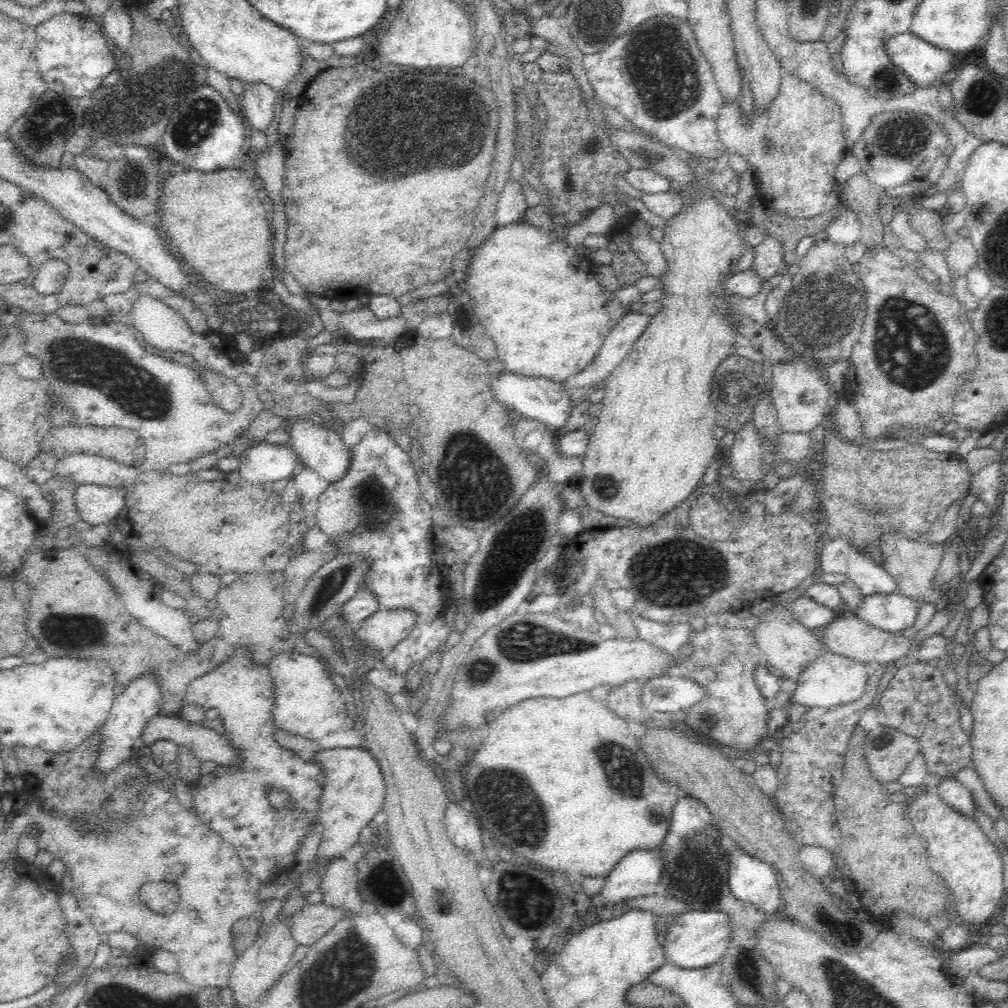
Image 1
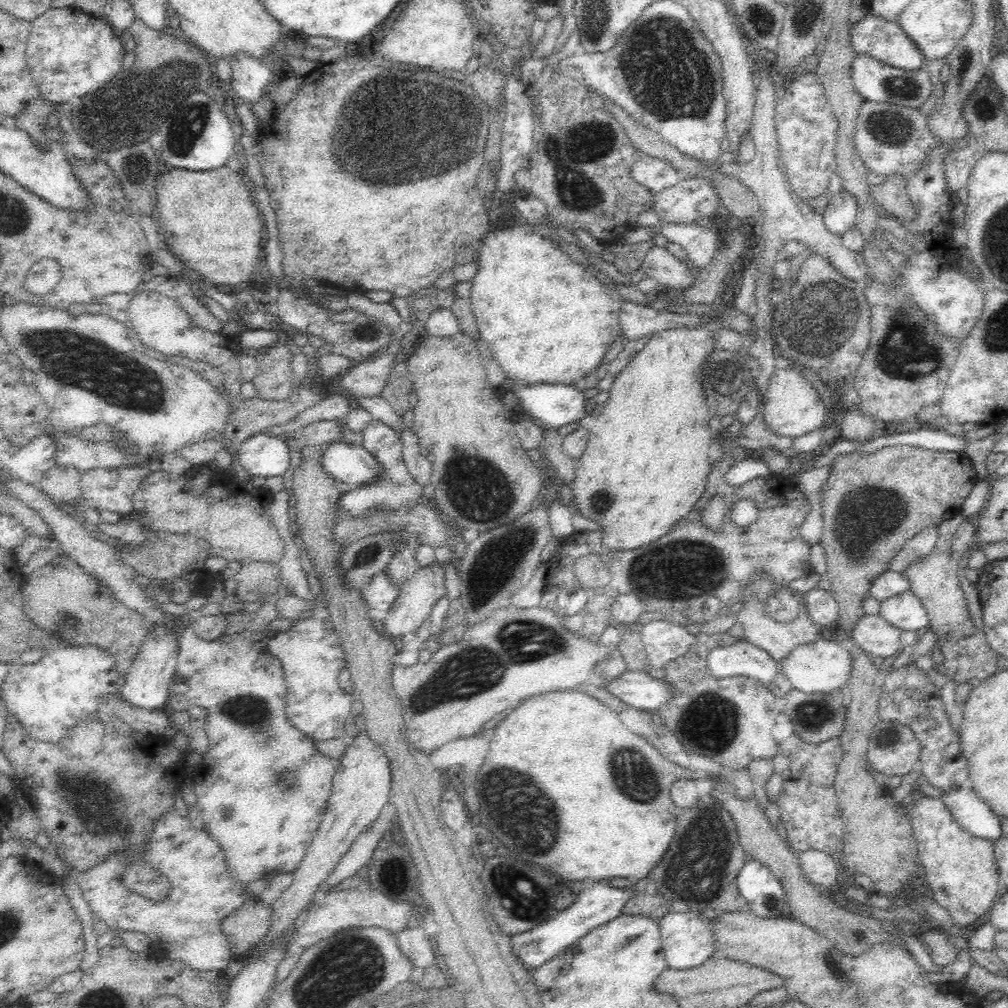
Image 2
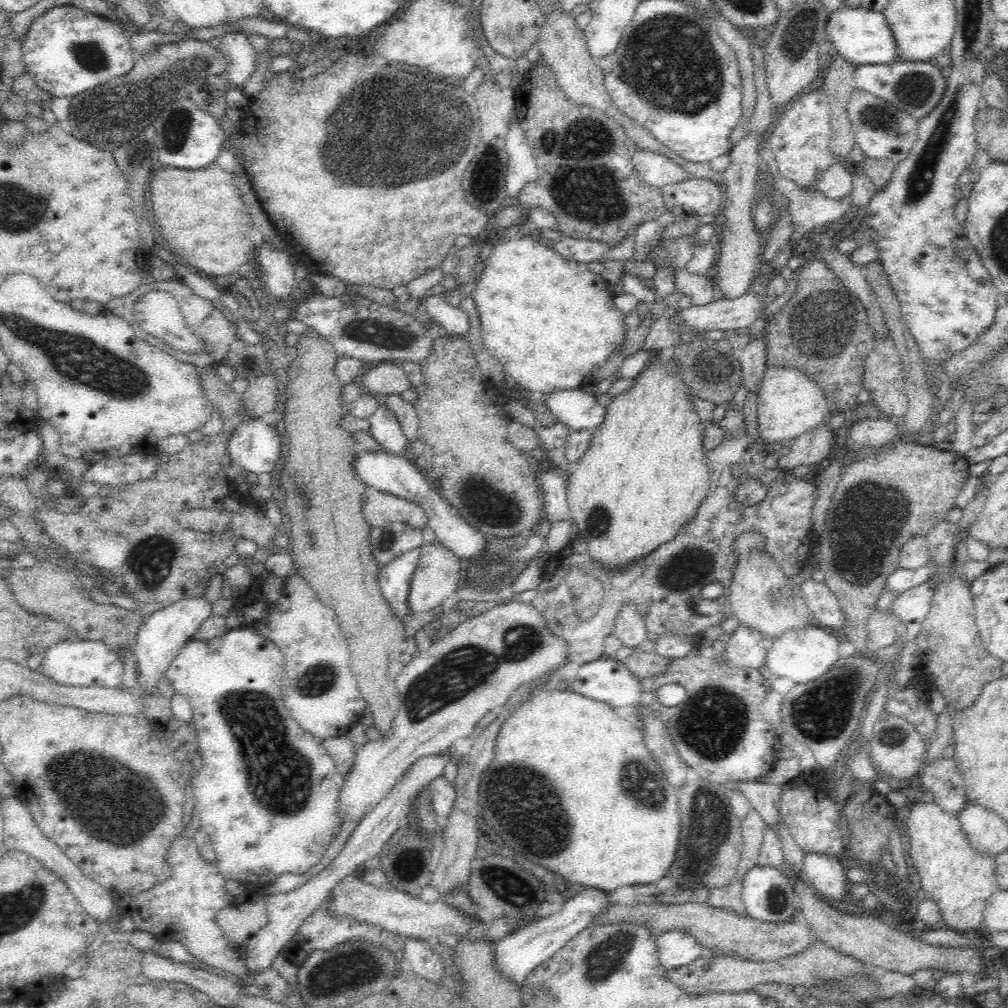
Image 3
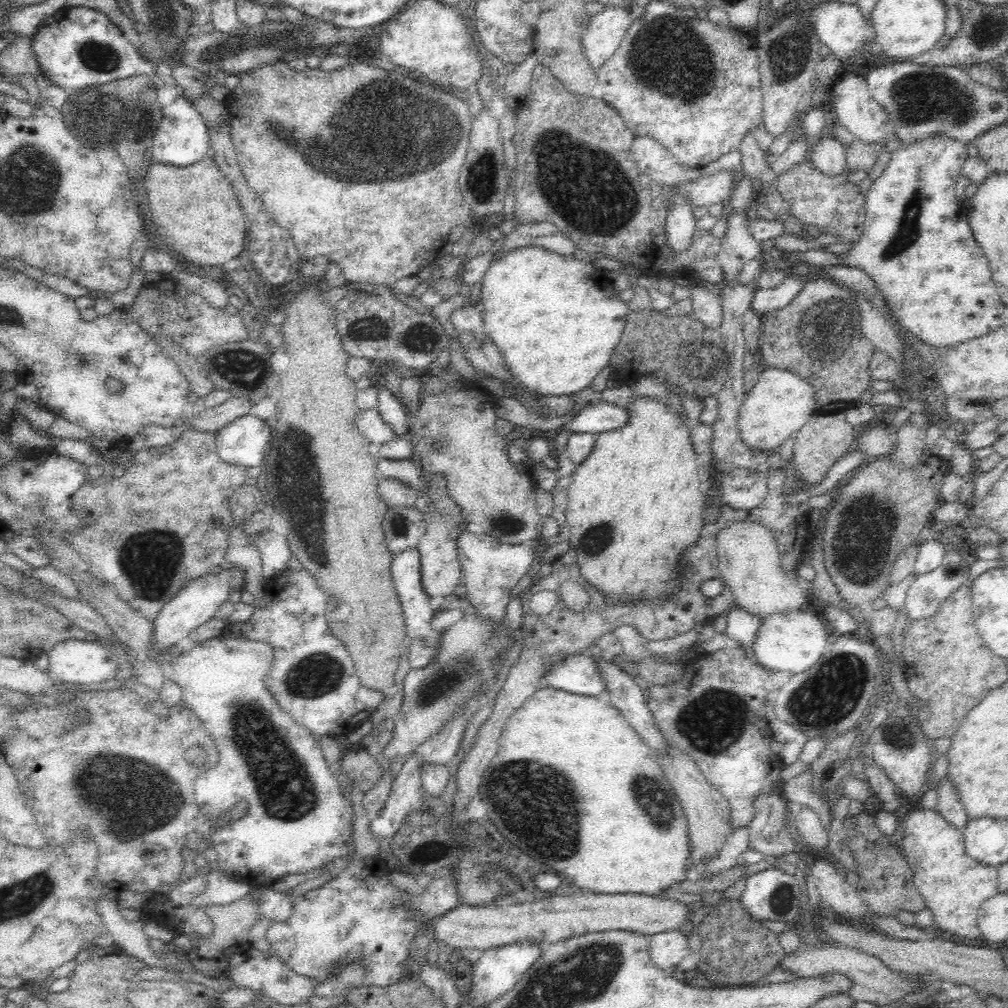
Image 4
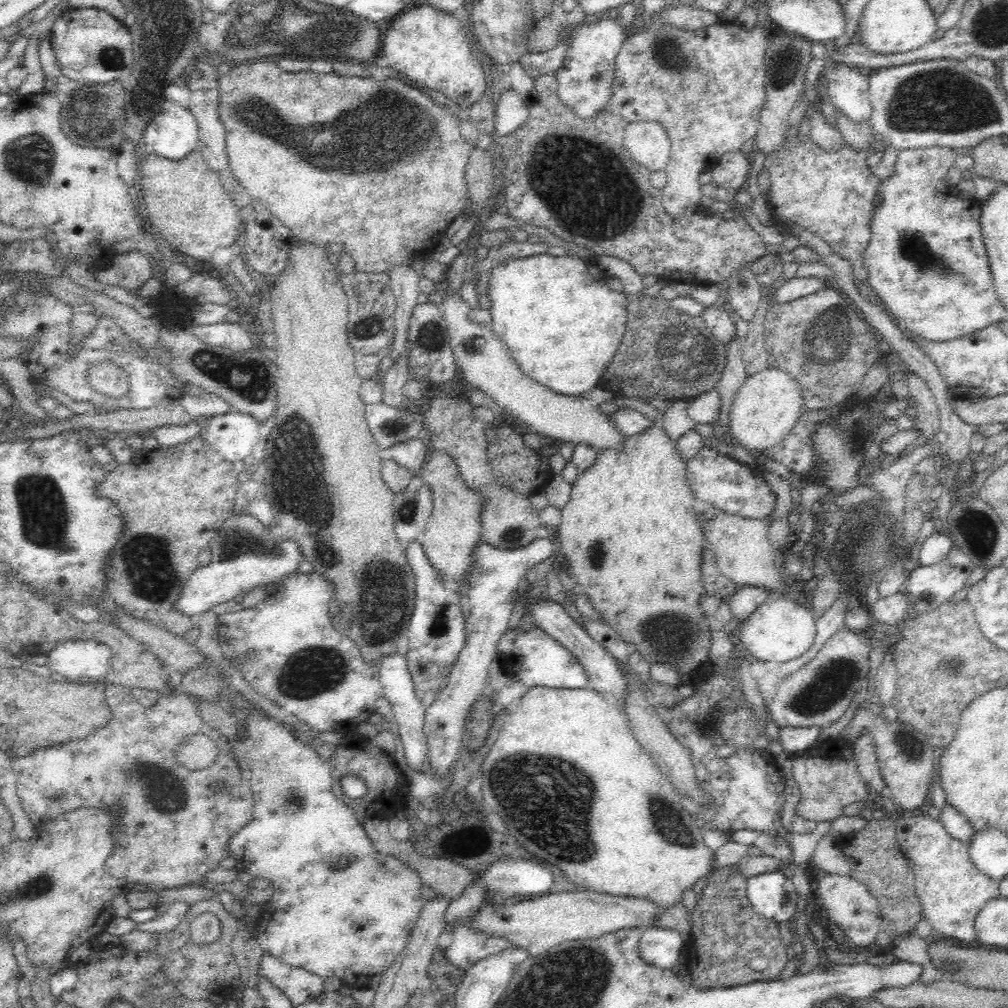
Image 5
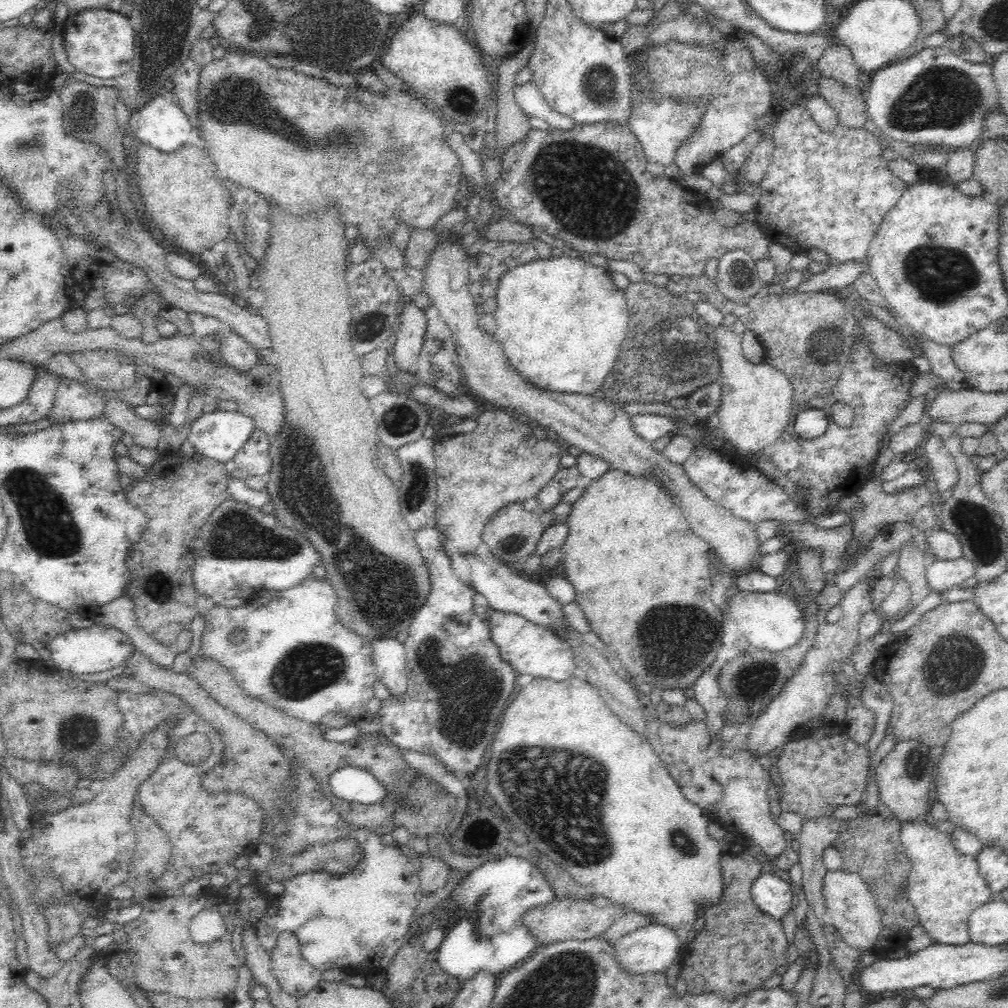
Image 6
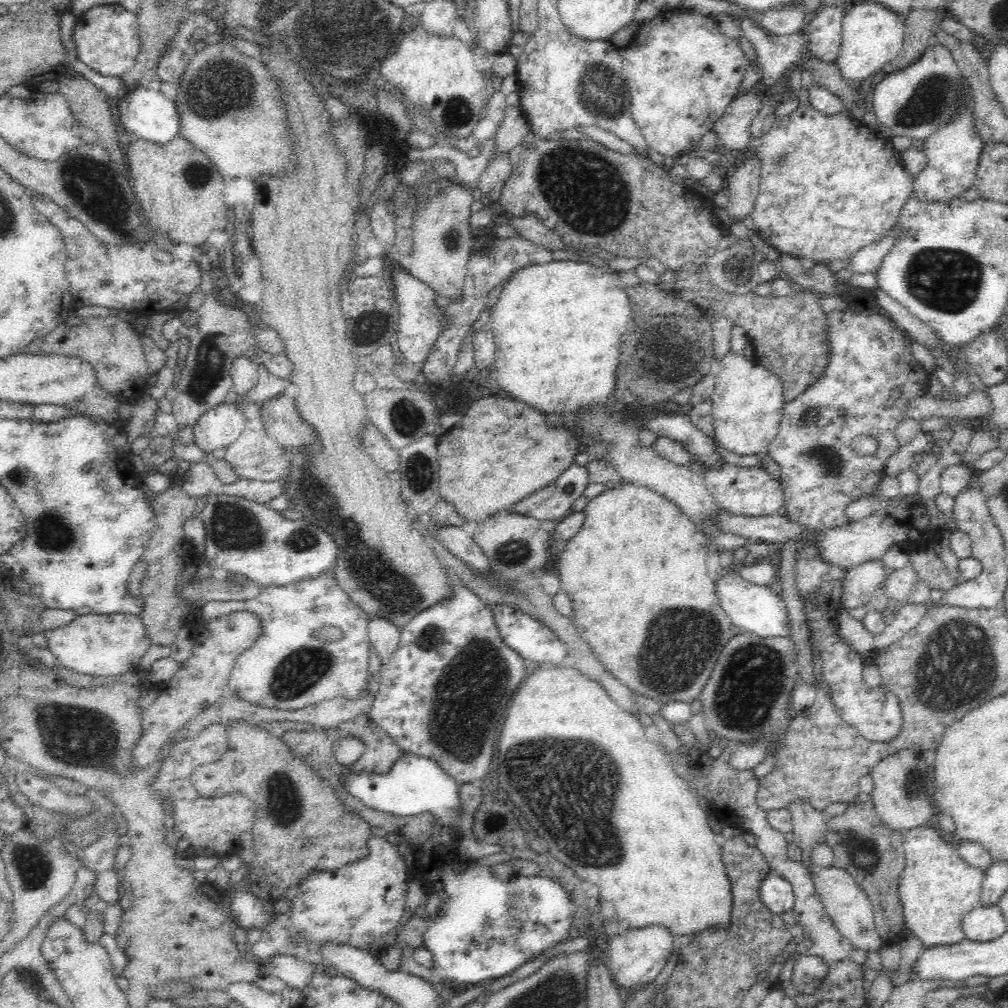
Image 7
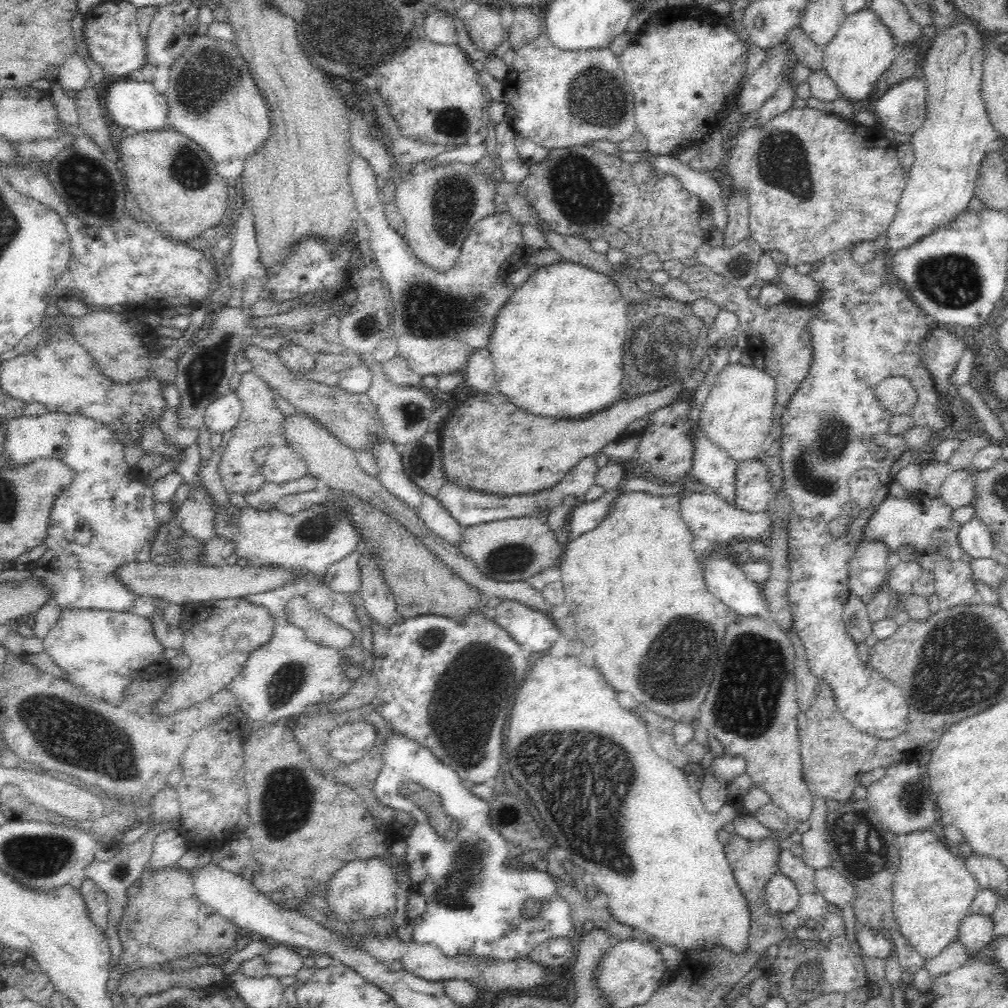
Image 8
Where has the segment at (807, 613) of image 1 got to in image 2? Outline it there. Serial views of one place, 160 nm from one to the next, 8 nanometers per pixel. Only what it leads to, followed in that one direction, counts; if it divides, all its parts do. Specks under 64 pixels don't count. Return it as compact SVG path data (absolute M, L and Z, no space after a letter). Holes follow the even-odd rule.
M814 587L804 595L804 602L814 624L821 629L824 626L829 628L836 625L839 617L839 604L832 592Z

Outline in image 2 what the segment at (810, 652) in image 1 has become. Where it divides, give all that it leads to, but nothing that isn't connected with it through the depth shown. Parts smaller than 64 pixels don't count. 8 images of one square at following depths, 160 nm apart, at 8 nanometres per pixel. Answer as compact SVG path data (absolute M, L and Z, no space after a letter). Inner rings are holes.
M754 575L753 583L750 583L743 592L743 608L737 613L737 620L742 624L745 640L750 644L766 651L776 664L781 662L794 650L797 646L807 645L813 643L820 638L821 627L814 624L814 621L808 615L806 605L804 602L804 595L797 594L787 585L778 585L776 581L772 581L768 575Z

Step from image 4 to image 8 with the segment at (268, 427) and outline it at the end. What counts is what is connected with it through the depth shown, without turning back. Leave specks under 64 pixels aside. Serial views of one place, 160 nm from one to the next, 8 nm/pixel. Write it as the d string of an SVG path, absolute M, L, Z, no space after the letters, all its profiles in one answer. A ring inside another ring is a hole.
M234 392L220 396L208 405L204 415L204 425L210 434L223 435L234 430L241 419L242 405Z

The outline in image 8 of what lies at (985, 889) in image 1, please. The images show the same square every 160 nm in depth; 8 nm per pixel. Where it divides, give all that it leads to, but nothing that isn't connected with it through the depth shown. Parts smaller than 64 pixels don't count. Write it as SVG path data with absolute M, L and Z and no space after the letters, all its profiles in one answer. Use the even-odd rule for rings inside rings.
M929 829L908 833L905 843L899 848L899 855L900 867L893 879L893 915L902 936L927 961L938 956L951 942L959 940L960 921L971 913L969 908L981 886L967 870L961 855L951 845L939 840Z

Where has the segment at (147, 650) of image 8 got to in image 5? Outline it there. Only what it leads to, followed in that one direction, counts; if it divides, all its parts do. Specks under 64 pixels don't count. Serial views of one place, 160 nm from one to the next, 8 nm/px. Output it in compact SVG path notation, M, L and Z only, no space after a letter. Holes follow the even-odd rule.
M68 639L47 652L47 667L54 677L70 682L95 681L114 666L115 654L106 642Z

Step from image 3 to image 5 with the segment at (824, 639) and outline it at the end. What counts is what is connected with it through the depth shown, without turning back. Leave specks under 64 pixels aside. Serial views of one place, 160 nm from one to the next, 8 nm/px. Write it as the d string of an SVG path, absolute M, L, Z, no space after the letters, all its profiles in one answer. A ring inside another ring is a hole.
M774 600L756 608L740 626L741 644L758 660L769 665L779 665L806 653L816 636L816 620L806 600L802 602Z

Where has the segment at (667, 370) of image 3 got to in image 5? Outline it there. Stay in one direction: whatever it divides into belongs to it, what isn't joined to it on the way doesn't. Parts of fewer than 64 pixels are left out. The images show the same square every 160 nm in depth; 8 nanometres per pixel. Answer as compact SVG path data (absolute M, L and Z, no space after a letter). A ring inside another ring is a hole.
M652 420L652 426L646 428L640 434L625 436L622 448L600 448L596 452L596 460L592 466L588 466L578 474L572 483L571 494L566 506L561 508L561 523L556 528L556 537L560 538L560 550L570 563L573 578L592 603L592 606L603 616L605 623L610 625L632 649L642 653L642 656L650 663L663 662L671 664L678 670L681 676L693 675L696 668L700 668L709 661L709 648L711 646L712 628L710 618L704 616L700 610L700 602L703 600L704 585L700 581L700 563L702 562L702 551L706 542L702 526L699 524L697 512L700 506L695 498L693 488L687 481L687 461L684 460L676 448L676 440L672 440L664 430L662 422Z

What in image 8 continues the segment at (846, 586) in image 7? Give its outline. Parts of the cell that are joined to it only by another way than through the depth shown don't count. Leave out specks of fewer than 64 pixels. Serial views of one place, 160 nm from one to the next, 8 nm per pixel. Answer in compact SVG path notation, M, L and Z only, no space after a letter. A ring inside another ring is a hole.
M878 540L859 544L849 564L849 595L862 597L885 585L889 573L887 556L890 553L886 546Z

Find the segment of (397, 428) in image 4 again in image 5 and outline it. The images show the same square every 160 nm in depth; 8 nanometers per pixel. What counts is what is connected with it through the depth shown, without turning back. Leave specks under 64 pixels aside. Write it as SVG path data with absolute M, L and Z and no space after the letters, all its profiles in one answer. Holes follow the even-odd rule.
M408 355L401 356L388 370L379 378L382 386L383 398L381 403L386 406L402 409L408 405L403 389L406 382L412 376L408 366Z

